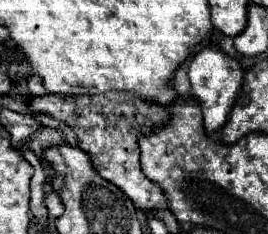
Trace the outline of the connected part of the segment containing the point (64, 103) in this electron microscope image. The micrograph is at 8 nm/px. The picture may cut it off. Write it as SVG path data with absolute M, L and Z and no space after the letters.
M106 92L106 94L82 94L82 96L66 96L66 94L44 94L30 100L34 112L46 112L54 118L70 124L76 130L80 140L80 148L88 152L96 172L122 188L130 200L136 202L142 210L166 210L166 196L158 186L154 186L140 168L140 150L138 150L138 134L150 132L154 124L166 122L166 108L152 104L150 100L136 96L134 92Z

